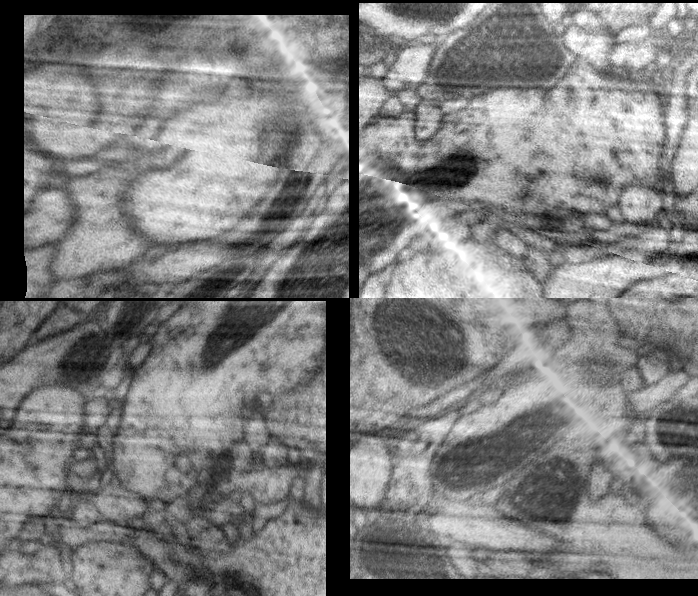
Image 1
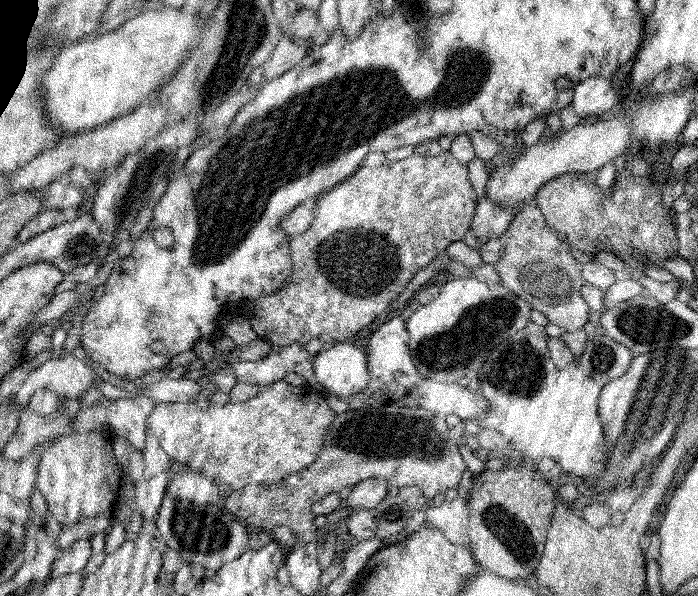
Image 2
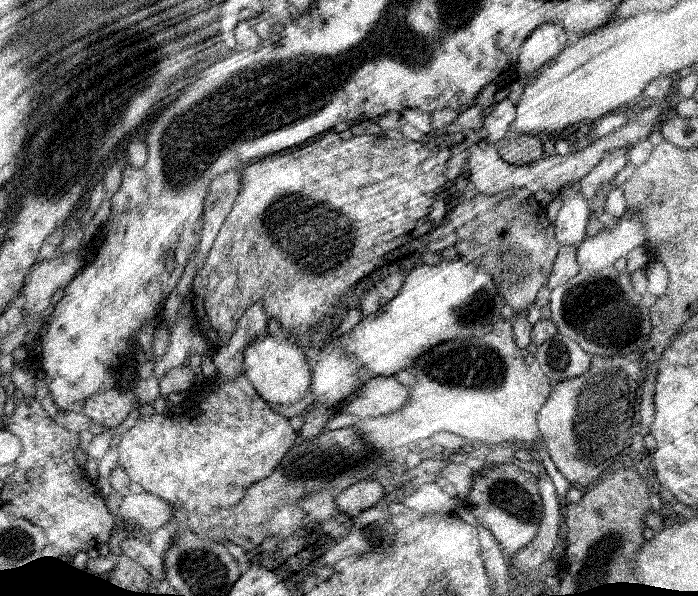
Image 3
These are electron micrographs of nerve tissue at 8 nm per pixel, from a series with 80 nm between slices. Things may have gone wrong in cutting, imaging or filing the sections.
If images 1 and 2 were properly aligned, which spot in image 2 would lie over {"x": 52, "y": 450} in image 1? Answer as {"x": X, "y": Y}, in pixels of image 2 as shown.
{"x": 23, "y": 328}

